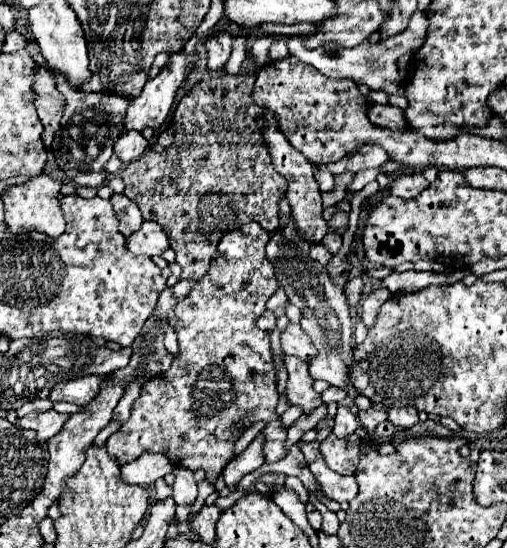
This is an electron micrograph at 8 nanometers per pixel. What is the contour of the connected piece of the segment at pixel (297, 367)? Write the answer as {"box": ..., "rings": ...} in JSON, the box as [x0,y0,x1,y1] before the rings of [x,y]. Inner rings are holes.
{"box":[284,356,322,414],"rings":[[[284,356],[284,366],[288,370],[288,388],[286,398],[288,406],[300,406],[304,414],[310,414],[314,408],[322,404],[320,394],[312,388],[312,376],[308,374],[308,362],[296,356]]]}

